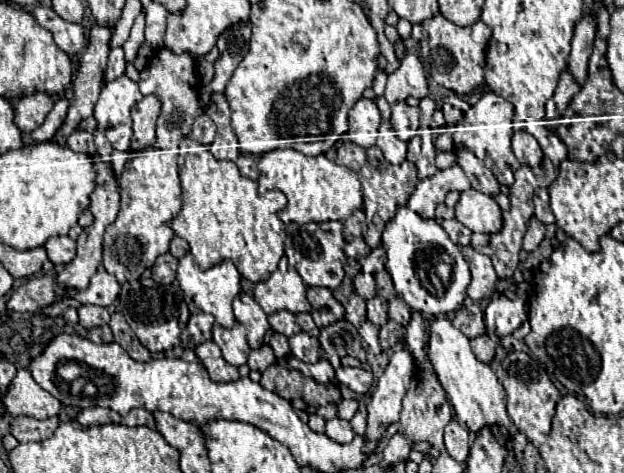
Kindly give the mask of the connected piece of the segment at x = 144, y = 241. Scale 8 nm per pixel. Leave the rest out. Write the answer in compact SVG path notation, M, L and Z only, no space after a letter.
M161 48L139 74L141 94L157 96L161 102L161 114L157 120L155 148L141 150L137 158L125 164L125 172L119 180L121 208L115 222L111 222L103 234L103 266L119 280L119 284L137 280L155 264L157 256L169 252L169 242L175 236L167 224L181 208L181 184L177 174L179 140L191 134L195 118L203 114L197 88L193 86L199 86L195 58L187 56L187 52L175 54L169 48Z

